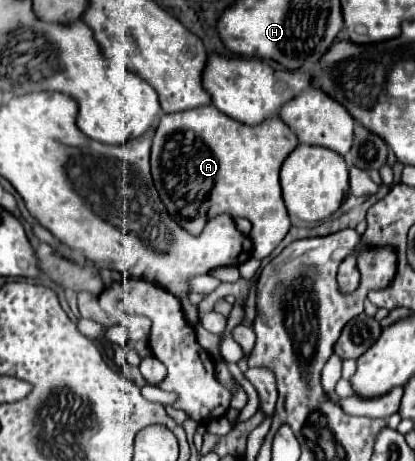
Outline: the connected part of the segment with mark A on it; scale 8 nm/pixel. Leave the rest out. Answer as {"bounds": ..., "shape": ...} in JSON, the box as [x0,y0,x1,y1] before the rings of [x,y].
{"bounds":[150,105,298,259],"shape":[[[214,105],[196,107],[186,113],[180,111],[160,119],[150,157],[152,179],[170,219],[174,219],[190,235],[200,235],[206,223],[218,215],[230,215],[232,219],[246,217],[252,223],[250,239],[254,243],[254,257],[264,259],[274,251],[274,247],[290,229],[290,219],[280,195],[278,173],[284,159],[298,147],[298,143],[298,137],[286,123],[282,123],[282,119],[260,123],[258,127],[248,127],[224,115]]]}

